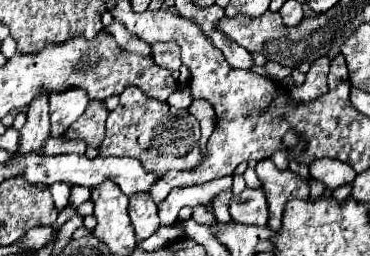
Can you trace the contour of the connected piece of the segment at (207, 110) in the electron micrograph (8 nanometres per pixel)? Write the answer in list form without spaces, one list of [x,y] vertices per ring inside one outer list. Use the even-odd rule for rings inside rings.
[[[193,100],[187,110],[197,116],[199,124],[201,124],[201,140],[207,142],[211,132],[215,130],[215,112],[213,112],[213,106],[207,100]]]

